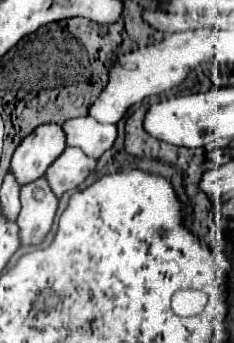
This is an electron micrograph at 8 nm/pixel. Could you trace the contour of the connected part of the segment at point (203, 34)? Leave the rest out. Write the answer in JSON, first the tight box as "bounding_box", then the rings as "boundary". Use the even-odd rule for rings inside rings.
{"bounding_box":[89,30,213,124],"boundary":[[[209,30],[167,34],[159,44],[135,50],[119,58],[119,64],[111,70],[109,84],[93,102],[93,106],[89,108],[89,114],[97,118],[99,122],[117,124],[133,104],[141,102],[147,96],[155,96],[155,94],[161,94],[179,86],[181,82],[187,80],[187,76],[197,64],[207,62],[211,58],[213,56],[211,56],[211,32]],[[121,62],[131,62],[135,68],[133,70],[123,68]]]}

